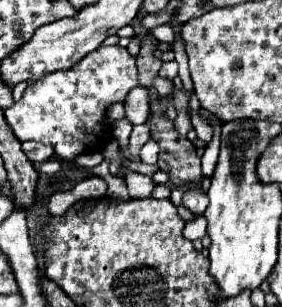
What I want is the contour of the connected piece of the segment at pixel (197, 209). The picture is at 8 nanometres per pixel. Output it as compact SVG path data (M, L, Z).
M190 189L190 191L184 191L182 205L184 205L186 209L190 209L194 215L202 215L204 209L208 207L208 195L206 195L202 189Z

